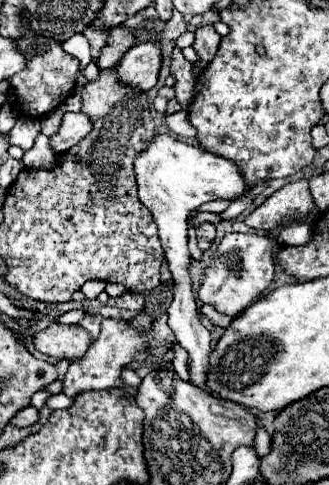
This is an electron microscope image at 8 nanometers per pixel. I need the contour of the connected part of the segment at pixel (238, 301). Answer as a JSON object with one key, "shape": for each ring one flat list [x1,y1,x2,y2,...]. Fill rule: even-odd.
{"shape":[[229,233,213,253,213,265,205,269,199,289,201,303,213,305,219,313,235,319,251,303,255,303,273,281,273,243,267,237]]}

